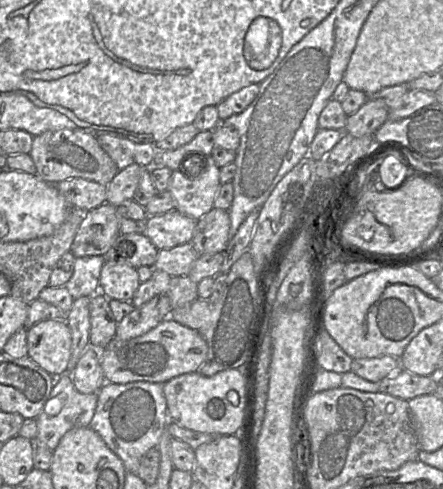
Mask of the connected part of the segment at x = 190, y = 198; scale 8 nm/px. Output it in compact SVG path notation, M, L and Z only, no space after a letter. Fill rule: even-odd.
M211 155L187 160L172 172L167 190L175 201L174 210L198 220L214 208L221 186L220 168ZM198 161L202 163L199 168Z

